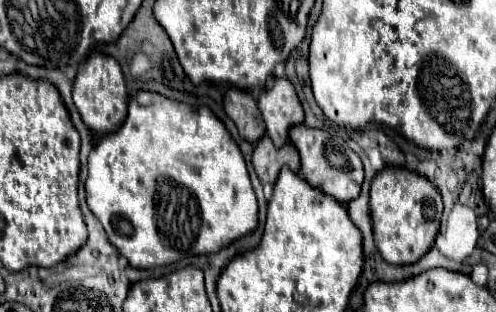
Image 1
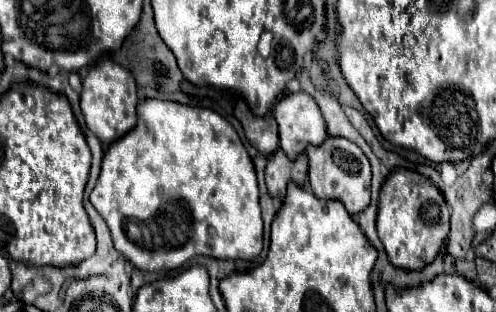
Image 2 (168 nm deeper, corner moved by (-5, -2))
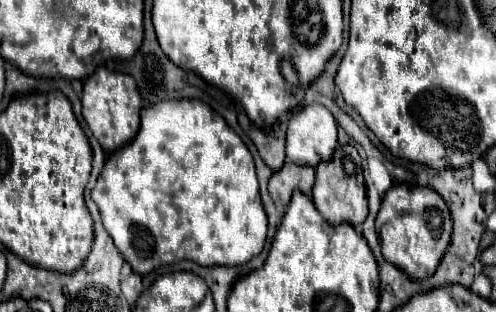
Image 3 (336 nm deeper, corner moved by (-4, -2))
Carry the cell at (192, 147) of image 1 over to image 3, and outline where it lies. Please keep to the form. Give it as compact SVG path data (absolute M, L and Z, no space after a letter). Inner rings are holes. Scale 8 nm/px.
M186 98L186 100L162 100L162 102L142 110L142 126L140 126L138 136L128 146L124 146L124 148L110 154L110 158L106 160L106 164L104 164L100 176L98 176L98 182L96 182L94 190L92 190L92 200L100 208L104 228L110 234L110 238L114 240L118 252L132 266L132 270L136 274L142 274L142 276L146 276L154 268L174 264L178 260L192 260L192 262L202 264L202 266L238 266L238 264L246 264L248 260L252 260L254 256L258 256L262 252L264 242L266 242L268 220L266 220L266 212L264 212L264 206L262 206L262 200L260 200L258 180L256 180L256 170L254 170L254 160L252 160L250 150L246 148L246 144L238 138L238 134L226 124L226 120L218 112L214 112L208 104L204 104L200 100L192 100L192 98Z

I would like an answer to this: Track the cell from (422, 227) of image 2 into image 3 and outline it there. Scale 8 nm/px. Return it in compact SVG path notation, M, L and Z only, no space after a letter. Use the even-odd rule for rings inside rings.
M394 184L384 194L376 228L384 258L412 280L424 280L436 272L446 254L452 236L452 218L446 202L432 188Z

